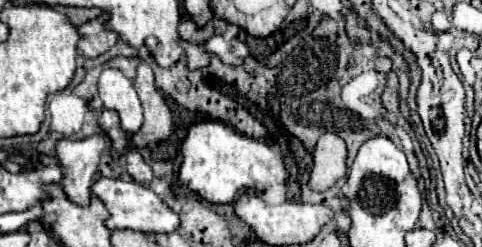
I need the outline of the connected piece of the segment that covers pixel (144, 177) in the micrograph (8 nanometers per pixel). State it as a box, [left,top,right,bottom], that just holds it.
[128,149,152,185]

